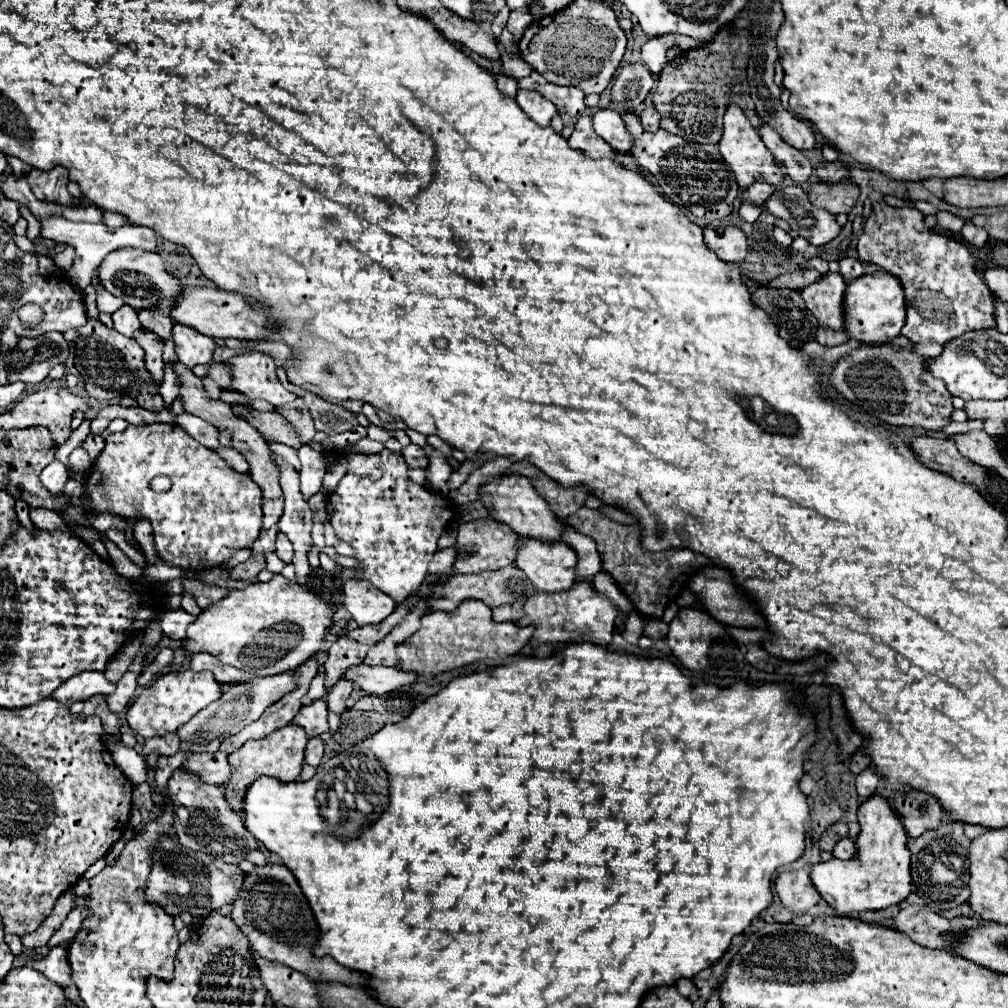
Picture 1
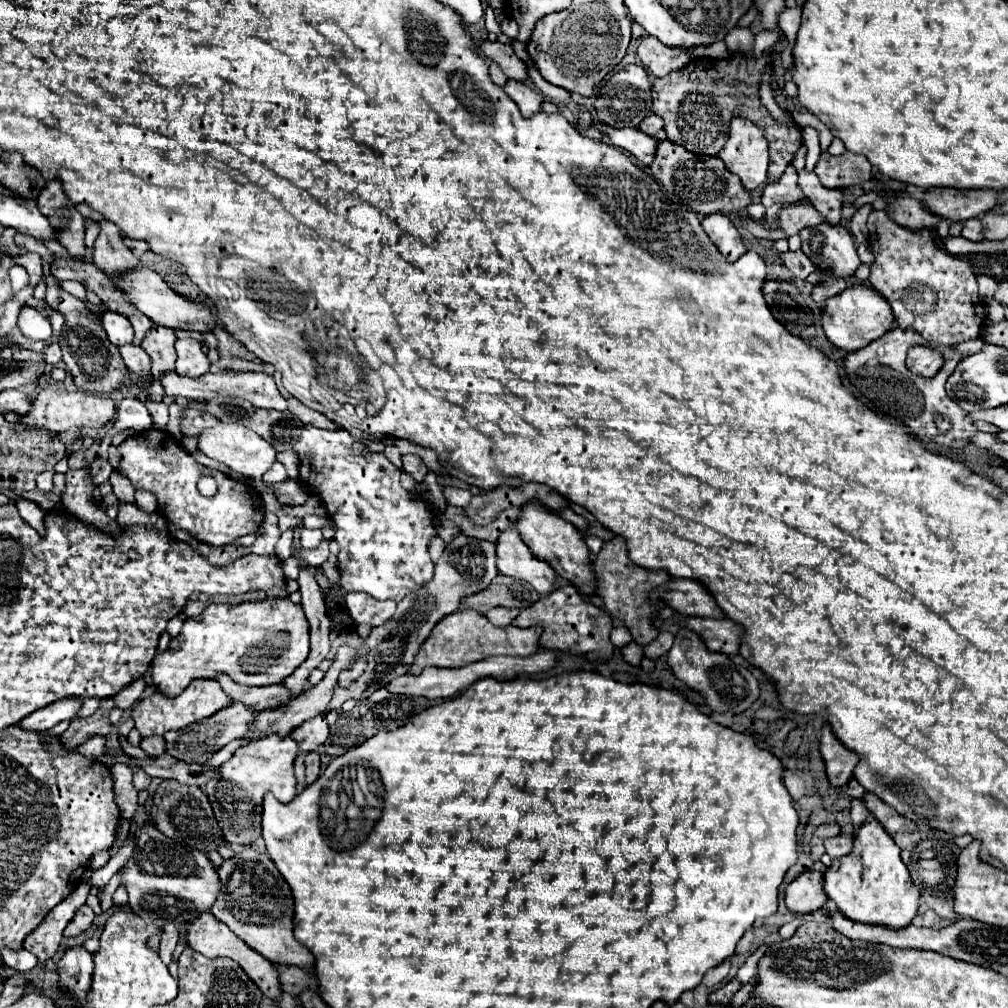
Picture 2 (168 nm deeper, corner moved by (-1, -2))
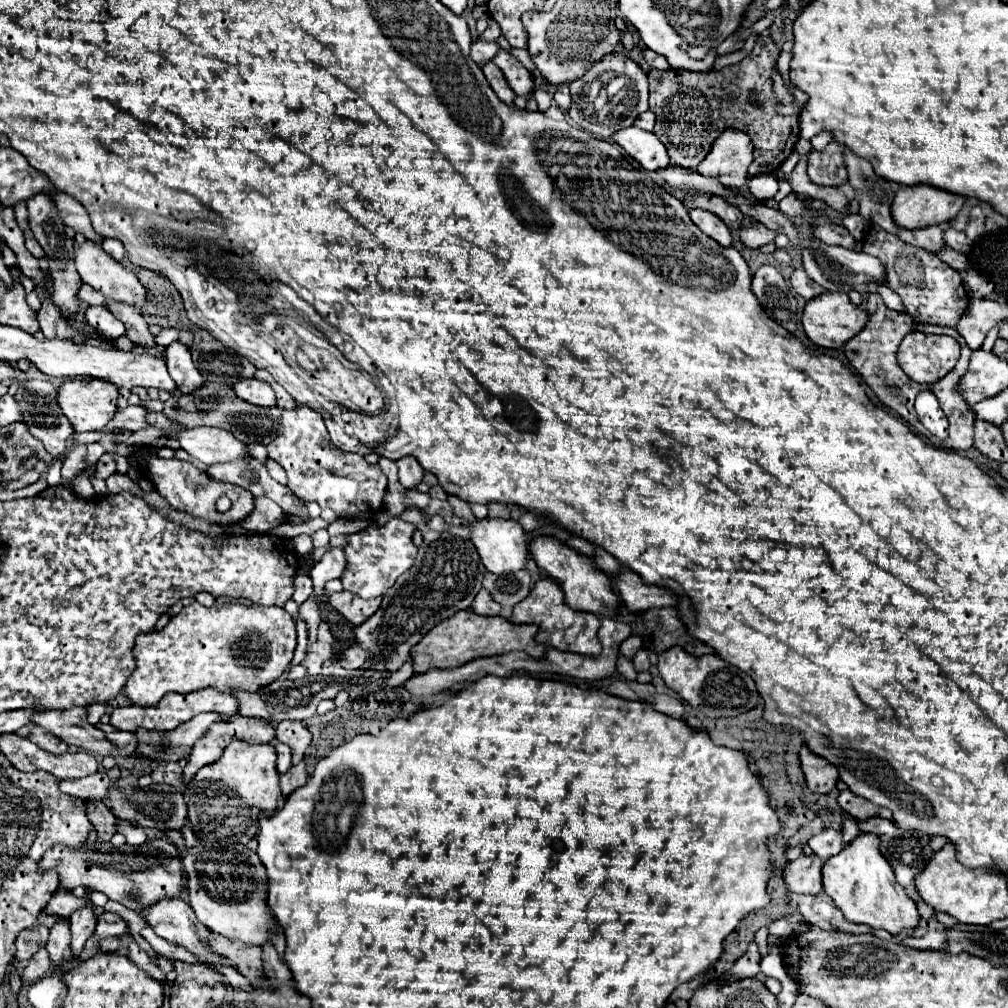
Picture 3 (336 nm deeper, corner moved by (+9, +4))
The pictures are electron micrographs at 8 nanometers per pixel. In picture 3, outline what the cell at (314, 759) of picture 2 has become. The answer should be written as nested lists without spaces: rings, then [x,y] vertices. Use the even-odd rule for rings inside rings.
[[[304,762],[292,766],[286,774],[282,774],[282,776],[280,776],[280,788],[282,788],[284,798],[286,798],[288,794],[292,794],[296,788],[304,786],[306,780],[308,780],[308,774],[306,774],[306,768],[304,768]]]

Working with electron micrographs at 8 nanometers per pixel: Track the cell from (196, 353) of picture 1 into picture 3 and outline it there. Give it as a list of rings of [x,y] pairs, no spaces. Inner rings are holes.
[[[172,342],[166,348],[166,364],[168,364],[168,372],[172,380],[176,382],[176,388],[180,390],[180,394],[192,394],[194,390],[202,388],[204,380],[192,362],[188,346],[180,342]]]

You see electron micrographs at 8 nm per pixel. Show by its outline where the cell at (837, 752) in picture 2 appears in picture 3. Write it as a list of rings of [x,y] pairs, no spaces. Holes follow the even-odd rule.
[[[802,746],[800,750],[800,766],[806,778],[806,786],[812,792],[828,794],[834,790],[838,782],[838,770],[820,756],[814,756],[806,746]]]

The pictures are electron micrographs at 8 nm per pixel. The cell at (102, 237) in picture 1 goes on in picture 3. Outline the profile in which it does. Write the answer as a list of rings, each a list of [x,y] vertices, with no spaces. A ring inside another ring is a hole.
[[[106,238],[106,240],[102,240],[102,248],[104,248],[106,254],[110,254],[114,260],[122,262],[122,258],[124,258],[124,246],[122,246],[122,242],[118,242],[118,240],[114,240],[114,238]]]

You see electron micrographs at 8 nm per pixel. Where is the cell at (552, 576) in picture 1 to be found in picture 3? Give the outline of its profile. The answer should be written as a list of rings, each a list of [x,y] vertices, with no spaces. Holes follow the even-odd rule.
[[[482,518],[470,524],[470,542],[488,572],[504,574],[522,570],[526,562],[526,536],[516,520]]]

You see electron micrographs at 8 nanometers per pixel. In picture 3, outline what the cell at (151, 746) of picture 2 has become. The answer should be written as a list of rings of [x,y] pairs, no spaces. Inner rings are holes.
[[[110,732],[110,734],[106,734],[106,738],[120,750],[120,756],[126,758],[126,756],[134,754],[136,740],[134,740],[132,732]]]

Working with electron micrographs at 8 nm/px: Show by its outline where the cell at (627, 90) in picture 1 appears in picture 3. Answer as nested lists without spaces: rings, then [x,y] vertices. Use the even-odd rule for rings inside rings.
[[[610,52],[578,80],[570,82],[572,106],[568,110],[572,122],[582,130],[608,140],[614,132],[634,124],[636,116],[648,110],[648,80],[644,70],[624,56],[622,52]]]

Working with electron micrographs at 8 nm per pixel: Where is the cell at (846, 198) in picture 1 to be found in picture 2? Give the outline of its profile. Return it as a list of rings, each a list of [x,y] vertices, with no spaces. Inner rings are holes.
[[[796,202],[796,204],[784,206],[780,210],[778,222],[780,222],[780,228],[786,230],[786,234],[790,238],[806,226],[816,226],[816,224],[824,222],[824,216],[820,216],[820,212],[810,202]]]

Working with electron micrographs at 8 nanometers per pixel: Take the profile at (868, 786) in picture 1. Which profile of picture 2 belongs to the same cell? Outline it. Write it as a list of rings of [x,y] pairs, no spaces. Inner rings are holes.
[[[862,798],[852,800],[852,824],[858,828],[868,816],[870,816],[870,810],[866,808],[864,800],[862,800]]]

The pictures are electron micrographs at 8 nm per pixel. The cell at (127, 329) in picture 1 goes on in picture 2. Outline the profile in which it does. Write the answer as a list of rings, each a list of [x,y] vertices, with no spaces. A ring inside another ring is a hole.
[[[106,310],[100,320],[102,320],[102,326],[112,344],[122,346],[122,344],[130,344],[134,340],[134,328],[126,316]]]

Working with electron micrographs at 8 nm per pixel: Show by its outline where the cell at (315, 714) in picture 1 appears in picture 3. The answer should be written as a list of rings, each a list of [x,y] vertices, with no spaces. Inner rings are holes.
[[[284,720],[276,724],[276,736],[278,740],[282,740],[292,748],[292,764],[298,764],[304,758],[304,752],[312,740],[312,734],[308,732],[308,728],[302,722],[292,720]]]

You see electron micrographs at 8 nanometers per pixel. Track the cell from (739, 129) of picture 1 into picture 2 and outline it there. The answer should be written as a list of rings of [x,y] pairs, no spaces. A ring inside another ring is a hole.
[[[732,118],[728,142],[718,156],[730,172],[740,176],[748,190],[754,190],[764,186],[768,178],[768,156],[764,148],[768,148],[768,144],[756,124],[744,118]]]

